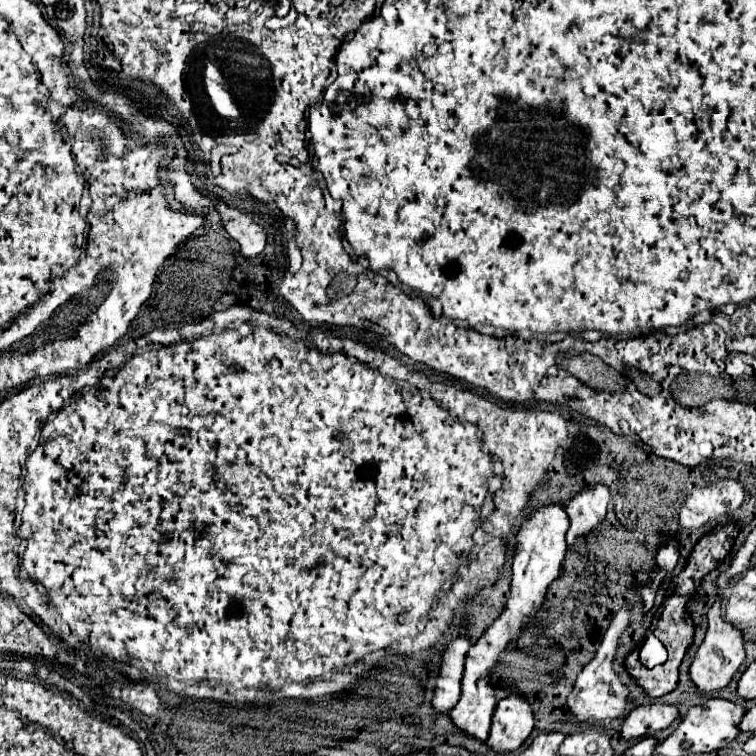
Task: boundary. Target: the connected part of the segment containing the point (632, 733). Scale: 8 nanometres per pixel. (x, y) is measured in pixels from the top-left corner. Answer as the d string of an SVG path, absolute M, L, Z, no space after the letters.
M651 704L651 706L639 706L629 712L621 726L621 738L623 740L635 740L649 734L655 734L659 730L665 730L673 724L673 720L679 718L679 712L675 706L669 704Z

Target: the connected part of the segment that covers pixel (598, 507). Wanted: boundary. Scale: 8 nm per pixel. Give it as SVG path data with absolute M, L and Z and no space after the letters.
M603 484L587 488L585 492L579 492L579 496L571 496L569 504L565 506L569 514L569 532L567 532L567 544L571 546L575 538L585 536L591 528L599 526L605 520L609 502L609 488Z

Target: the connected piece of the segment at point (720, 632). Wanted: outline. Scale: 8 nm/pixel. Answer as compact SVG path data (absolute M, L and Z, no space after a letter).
M719 600L713 604L713 608L709 610L709 628L707 628L707 634L705 638L709 640L709 646L705 646L705 640L703 644L699 646L691 666L689 666L689 676L691 676L691 682L697 686L699 692L711 692L711 690L721 690L725 688L733 674L737 672L737 668L743 664L745 660L745 650L743 650L743 636L739 630L735 630L731 624L723 622L721 620L721 606L719 606Z

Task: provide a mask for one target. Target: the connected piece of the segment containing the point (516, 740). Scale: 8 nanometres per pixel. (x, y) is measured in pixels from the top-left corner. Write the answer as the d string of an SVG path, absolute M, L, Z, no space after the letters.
M509 694L497 702L487 744L495 754L509 754L527 740L531 730L531 704L521 694Z

